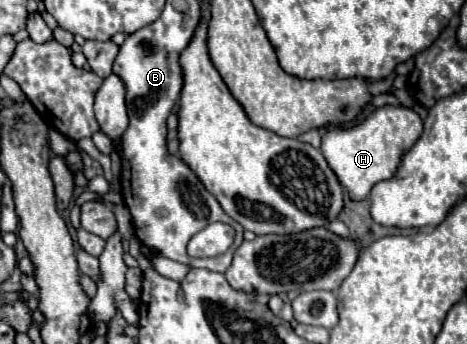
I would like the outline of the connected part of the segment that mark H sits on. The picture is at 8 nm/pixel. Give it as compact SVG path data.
M383 106L355 126L331 128L321 138L321 152L349 198L359 202L369 198L369 190L377 182L389 180L393 178L393 174L397 174L401 156L417 142L421 130L423 122L413 110L405 106Z

